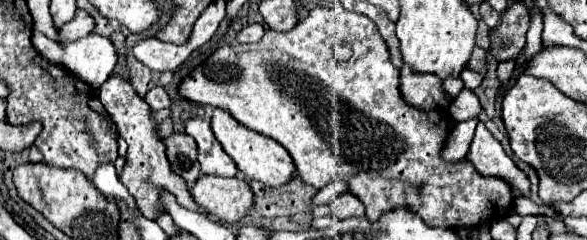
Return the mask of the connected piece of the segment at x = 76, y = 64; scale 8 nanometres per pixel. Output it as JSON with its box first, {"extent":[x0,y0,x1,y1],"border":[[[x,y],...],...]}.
{"extent":[31,31,117,87],"border":[[[33,31],[31,33],[31,43],[41,53],[43,59],[47,59],[49,63],[63,63],[75,77],[79,77],[81,81],[85,81],[91,87],[99,87],[105,79],[109,79],[109,73],[113,71],[113,67],[117,63],[115,47],[111,45],[111,41],[107,37],[101,37],[101,35],[87,35],[87,37],[81,37],[81,39],[61,47],[55,41],[47,39],[43,33]]]}

